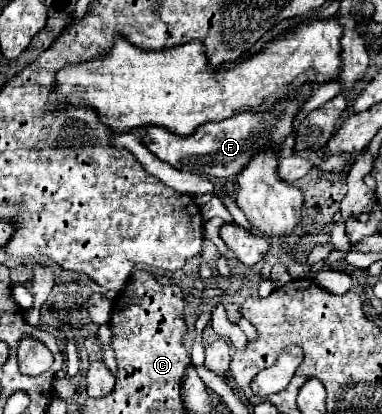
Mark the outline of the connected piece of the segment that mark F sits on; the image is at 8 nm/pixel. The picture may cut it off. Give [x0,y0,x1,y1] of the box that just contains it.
[140,82,316,180]

